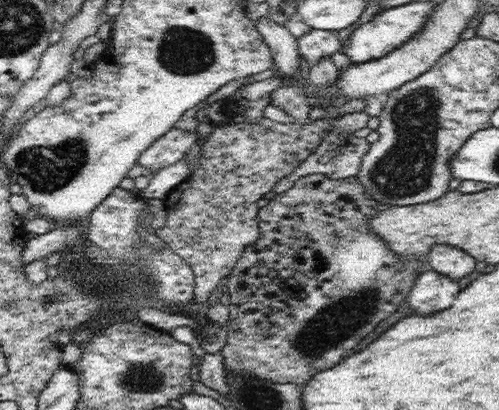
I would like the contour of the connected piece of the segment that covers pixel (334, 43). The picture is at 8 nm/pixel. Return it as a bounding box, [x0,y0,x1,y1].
[298,29,342,67]

